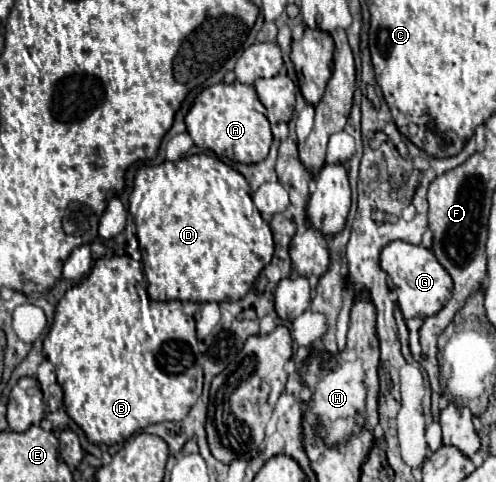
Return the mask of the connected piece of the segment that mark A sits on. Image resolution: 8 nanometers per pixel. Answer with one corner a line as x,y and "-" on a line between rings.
214,84
206,88
186,116
188,134
200,148
212,150
218,158
240,164
258,164
268,156
272,144
270,122
256,110
256,90
246,84

